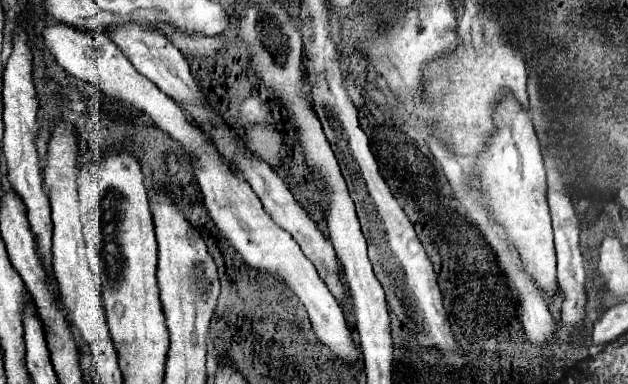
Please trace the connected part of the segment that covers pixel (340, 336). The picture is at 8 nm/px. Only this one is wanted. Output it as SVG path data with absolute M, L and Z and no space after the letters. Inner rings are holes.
M56 24L56 26L46 28L44 44L50 48L50 52L56 56L58 64L66 72L70 72L72 76L86 80L90 84L102 86L102 88L106 88L106 94L112 94L112 96L132 104L134 108L146 112L156 122L158 128L162 128L174 140L184 144L184 148L194 156L194 174L196 174L196 180L204 194L204 204L206 204L212 220L220 228L220 232L232 242L232 246L240 252L240 256L246 260L246 264L272 274L284 286L288 286L300 298L300 302L306 306L318 338L330 350L334 350L338 356L354 362L358 358L358 350L352 344L344 314L342 314L336 298L332 298L332 292L328 290L328 286L324 286L324 282L320 280L314 264L304 256L304 252L300 250L296 240L268 216L268 212L260 204L260 198L254 194L254 190L248 186L248 182L244 182L244 178L240 178L228 170L226 162L216 152L216 148L212 144L208 144L204 134L186 120L182 108L170 96L166 96L154 82L150 82L148 78L138 74L136 68L128 62L128 58L124 58L122 50L106 34L90 34L90 32L74 30L64 24Z

